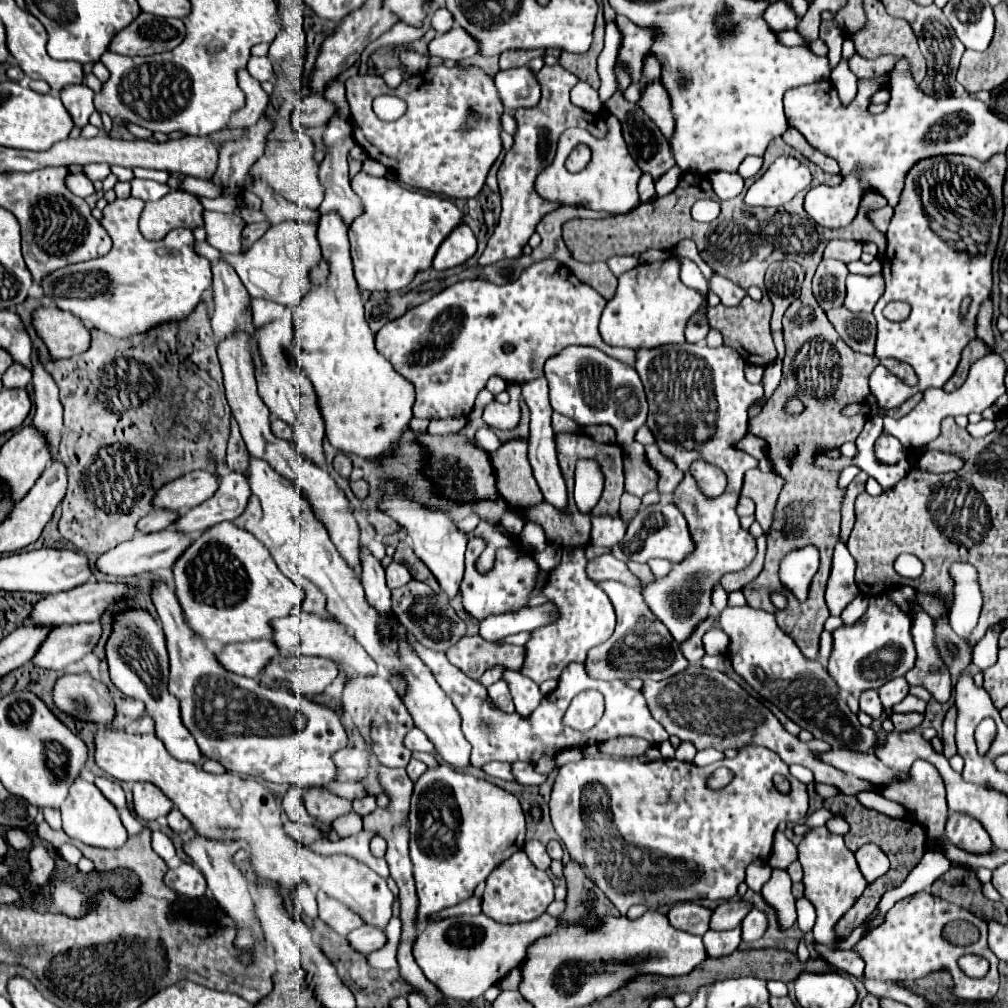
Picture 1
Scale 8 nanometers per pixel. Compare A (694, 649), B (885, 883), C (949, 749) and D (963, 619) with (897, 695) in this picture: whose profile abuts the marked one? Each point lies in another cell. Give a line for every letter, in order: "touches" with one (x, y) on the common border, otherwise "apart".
A: apart
B: apart
C: apart
D: apart

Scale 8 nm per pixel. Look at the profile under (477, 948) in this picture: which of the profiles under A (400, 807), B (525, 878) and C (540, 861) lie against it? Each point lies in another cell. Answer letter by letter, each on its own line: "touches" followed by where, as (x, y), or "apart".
A: touches (422, 970)
B: touches (511, 923)
C: apart

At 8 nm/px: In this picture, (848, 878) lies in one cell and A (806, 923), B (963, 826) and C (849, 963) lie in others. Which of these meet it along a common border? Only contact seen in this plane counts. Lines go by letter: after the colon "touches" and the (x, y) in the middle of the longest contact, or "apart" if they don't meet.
A: touches (814, 909)
B: apart
C: touches (824, 943)

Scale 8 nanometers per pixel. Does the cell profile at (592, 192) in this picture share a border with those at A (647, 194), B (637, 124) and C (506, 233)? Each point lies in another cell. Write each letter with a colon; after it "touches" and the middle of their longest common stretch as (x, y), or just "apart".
A: touches (638, 190)
B: touches (624, 140)
C: touches (539, 193)

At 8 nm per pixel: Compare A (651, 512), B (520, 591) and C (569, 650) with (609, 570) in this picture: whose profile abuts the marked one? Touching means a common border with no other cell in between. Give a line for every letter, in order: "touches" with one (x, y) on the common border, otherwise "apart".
A: touches (617, 557)
B: apart
C: touches (588, 576)

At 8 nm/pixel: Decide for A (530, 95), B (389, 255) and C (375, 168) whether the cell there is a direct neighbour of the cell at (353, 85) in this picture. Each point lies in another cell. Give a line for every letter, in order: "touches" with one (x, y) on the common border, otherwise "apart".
A: touches (498, 94)
B: touches (424, 191)
C: touches (382, 163)

